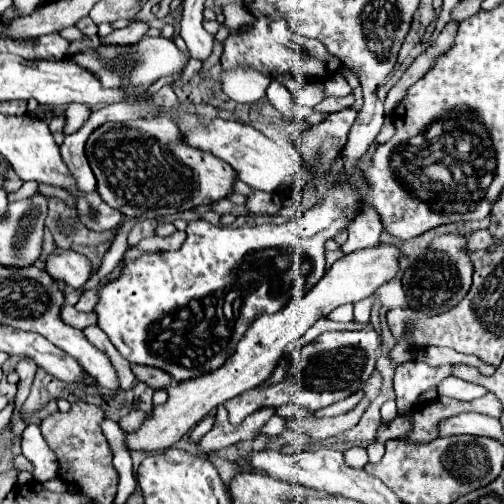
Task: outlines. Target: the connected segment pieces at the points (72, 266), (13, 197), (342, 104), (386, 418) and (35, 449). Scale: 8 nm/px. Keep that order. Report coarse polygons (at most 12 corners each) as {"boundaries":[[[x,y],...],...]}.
{"boundaries":[[[54,248],[44,268],[56,280],[82,288],[92,264],[74,250]],[[24,182],[18,192],[10,194],[10,202],[32,196],[36,182]],[[354,94],[324,98],[316,110],[338,112],[354,106]],[[395,400],[385,402],[380,410],[383,423],[398,415]],[[40,424],[22,434],[22,454],[34,464],[34,480],[58,476],[58,462]]]}

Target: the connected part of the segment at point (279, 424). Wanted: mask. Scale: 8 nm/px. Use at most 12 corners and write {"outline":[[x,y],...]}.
{"outline":[[272,416],[262,434],[282,434],[288,418]]}

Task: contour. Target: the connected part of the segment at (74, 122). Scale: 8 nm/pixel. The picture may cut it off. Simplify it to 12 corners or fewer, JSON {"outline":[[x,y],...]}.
{"outline":[[70,104],[64,132],[76,132],[92,114],[88,104]]}

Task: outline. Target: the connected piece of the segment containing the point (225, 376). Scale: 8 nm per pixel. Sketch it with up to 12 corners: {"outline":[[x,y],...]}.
{"outline":[[394,244],[336,260],[300,300],[260,316],[218,372],[168,388],[130,432],[166,450],[260,386],[290,342],[398,274]]}

